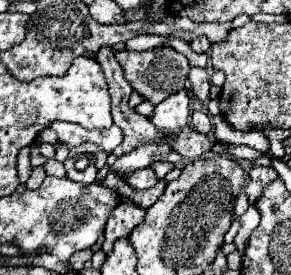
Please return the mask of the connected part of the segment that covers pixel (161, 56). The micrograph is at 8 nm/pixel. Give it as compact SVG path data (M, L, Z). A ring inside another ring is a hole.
M160 46L146 52L132 52L124 48L116 52L116 60L124 68L124 76L130 82L130 86L152 104L158 104L160 100L168 98L172 92L178 92L180 88L184 88L184 80L190 72L190 64L186 56L178 54L174 48L168 48L168 46Z

